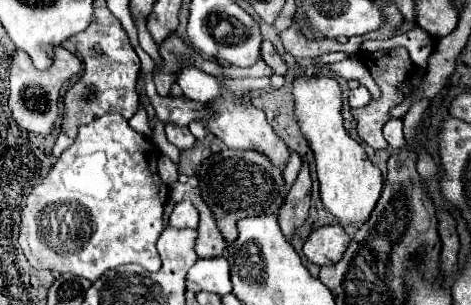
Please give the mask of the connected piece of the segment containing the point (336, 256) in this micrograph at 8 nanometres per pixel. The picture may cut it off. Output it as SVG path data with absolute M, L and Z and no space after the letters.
M324 225L308 235L304 241L304 255L316 265L336 263L340 261L348 243L350 237L340 225Z

